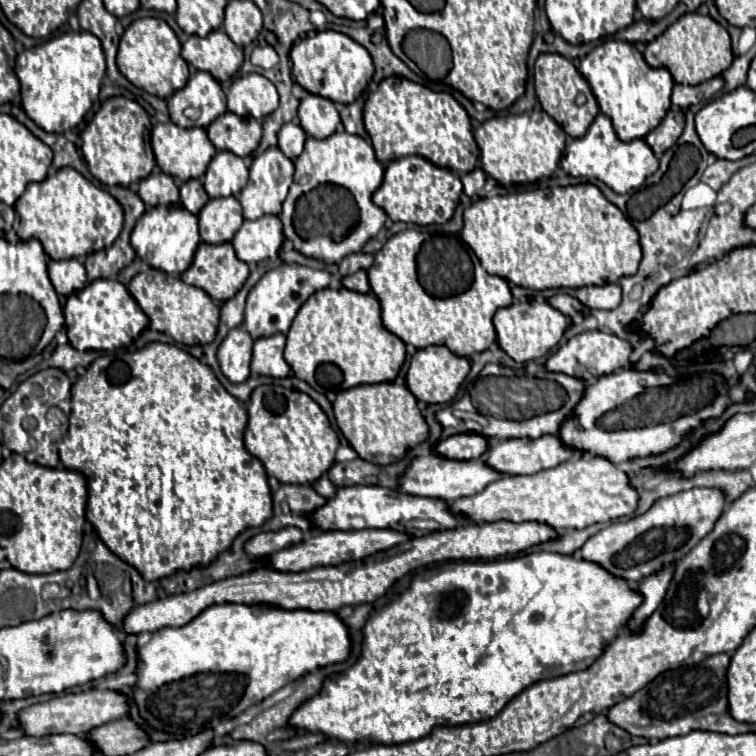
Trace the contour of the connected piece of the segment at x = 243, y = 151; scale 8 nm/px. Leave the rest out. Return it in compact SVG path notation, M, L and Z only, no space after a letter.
M224 113L206 129L206 133L218 151L248 157L252 151L256 151L262 139L262 125L252 117L242 119L234 113Z

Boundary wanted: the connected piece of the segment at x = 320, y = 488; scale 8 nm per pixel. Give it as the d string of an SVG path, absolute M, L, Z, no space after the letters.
M324 475L324 477L320 477L314 485L312 485L312 489L316 489L316 493L320 493L322 497L326 497L326 499L332 499L334 495L336 495L336 487L332 485L332 481Z

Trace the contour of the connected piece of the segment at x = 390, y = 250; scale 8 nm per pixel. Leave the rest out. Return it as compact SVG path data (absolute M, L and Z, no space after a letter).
M402 231L386 241L368 269L372 293L380 301L384 327L416 349L444 345L458 357L472 357L496 341L492 323L500 307L512 305L508 281L490 275L458 235Z

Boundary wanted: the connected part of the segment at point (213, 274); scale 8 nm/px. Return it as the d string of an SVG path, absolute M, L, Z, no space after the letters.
M200 243L194 263L180 275L180 279L188 285L204 289L214 301L224 303L242 289L248 273L248 265L236 257L230 243Z

